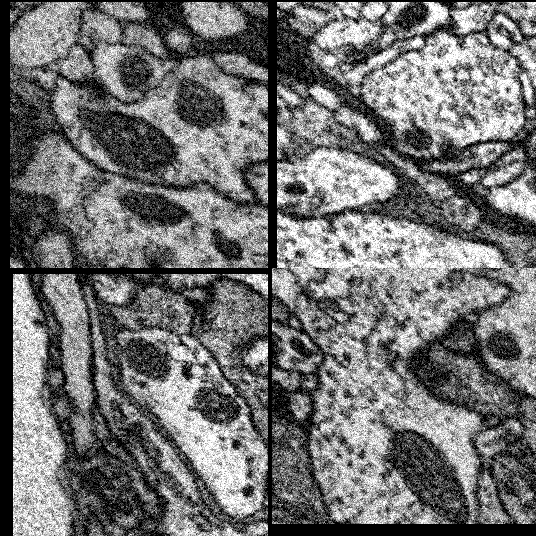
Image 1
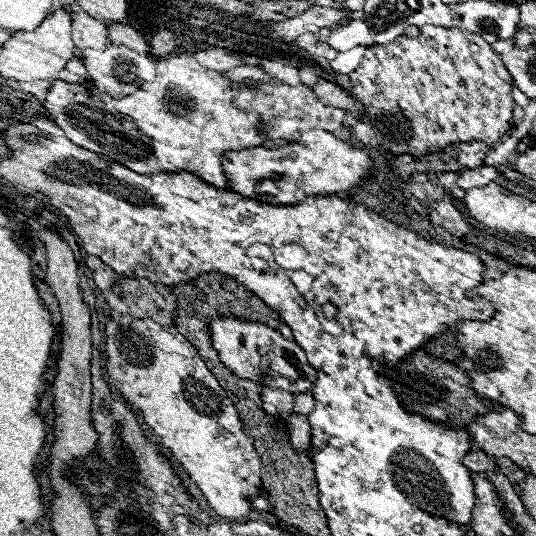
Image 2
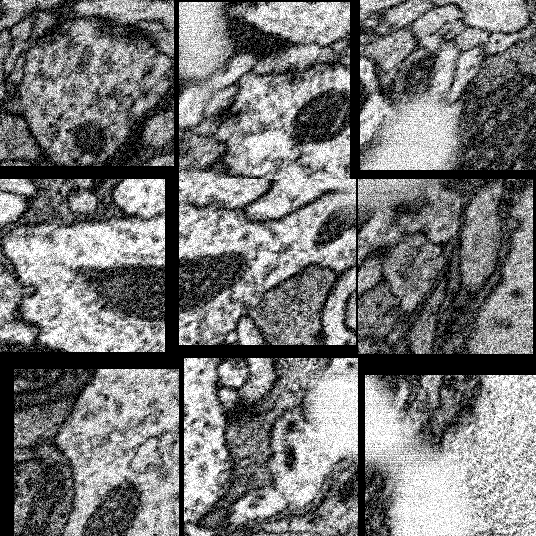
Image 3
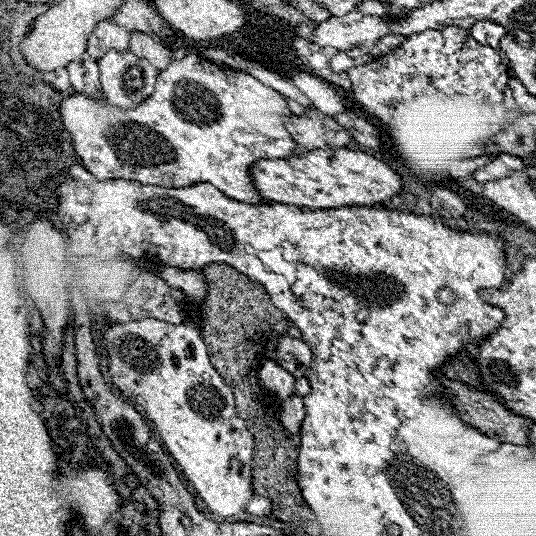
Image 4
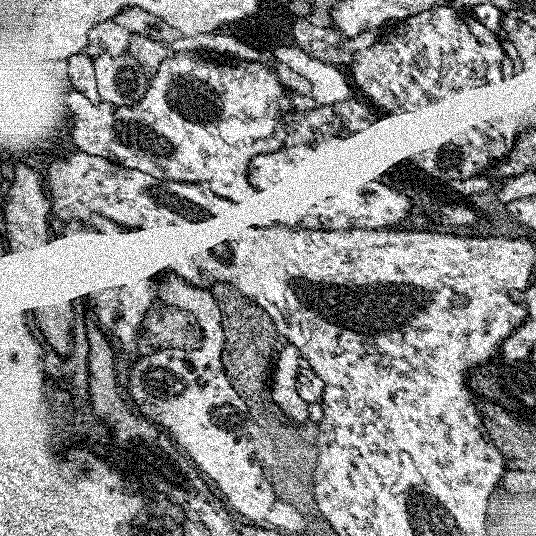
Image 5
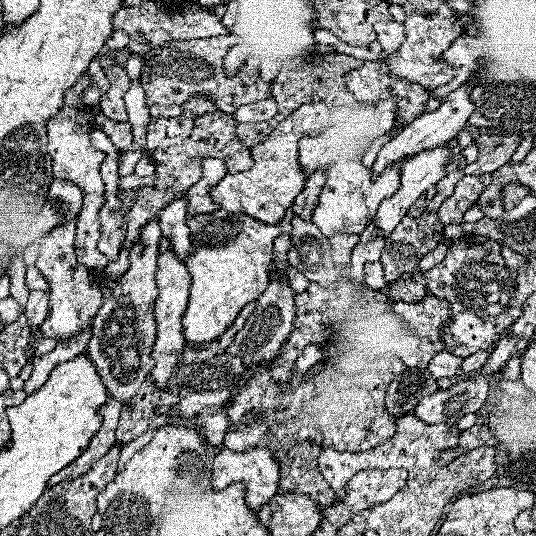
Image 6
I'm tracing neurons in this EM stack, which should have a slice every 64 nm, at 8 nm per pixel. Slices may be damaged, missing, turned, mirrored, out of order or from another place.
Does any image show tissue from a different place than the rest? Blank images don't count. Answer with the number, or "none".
6

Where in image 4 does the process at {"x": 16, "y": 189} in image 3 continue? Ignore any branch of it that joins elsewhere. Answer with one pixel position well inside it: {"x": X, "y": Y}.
{"x": 500, "y": 168}

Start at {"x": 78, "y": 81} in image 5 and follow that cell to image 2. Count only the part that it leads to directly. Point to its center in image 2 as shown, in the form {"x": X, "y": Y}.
{"x": 75, "y": 72}

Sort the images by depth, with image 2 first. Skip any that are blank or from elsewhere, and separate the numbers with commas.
2, 1, 4, 5, 3

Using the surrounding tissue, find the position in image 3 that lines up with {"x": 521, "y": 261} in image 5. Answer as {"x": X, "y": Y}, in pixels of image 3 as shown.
{"x": 27, "y": 255}

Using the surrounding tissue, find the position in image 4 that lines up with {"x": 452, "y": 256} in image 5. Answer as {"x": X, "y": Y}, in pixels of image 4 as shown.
{"x": 438, "y": 243}

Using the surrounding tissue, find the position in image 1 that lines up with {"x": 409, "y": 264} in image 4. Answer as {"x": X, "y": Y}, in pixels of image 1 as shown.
{"x": 420, "y": 267}

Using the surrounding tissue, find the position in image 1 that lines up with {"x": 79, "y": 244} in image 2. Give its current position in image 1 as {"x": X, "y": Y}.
{"x": 77, "y": 256}

